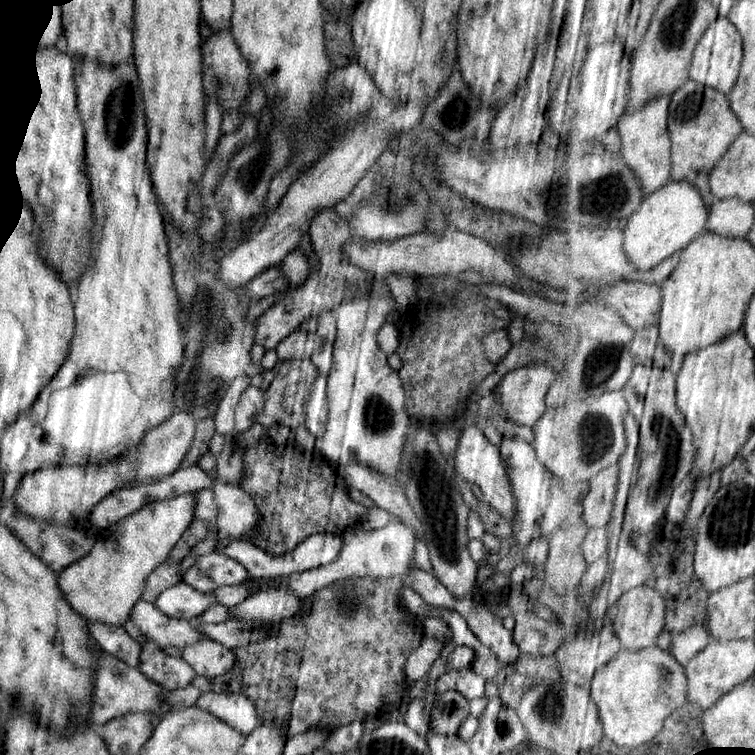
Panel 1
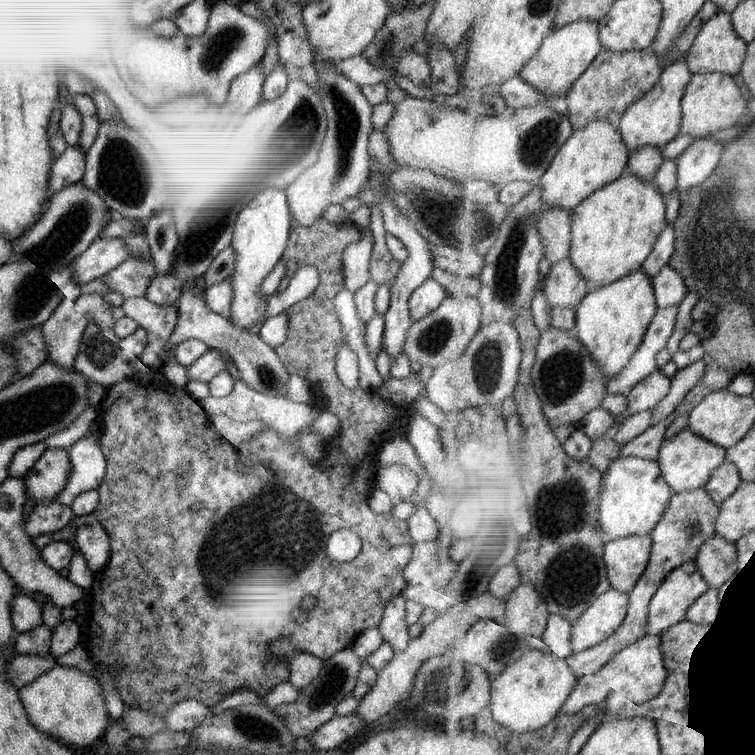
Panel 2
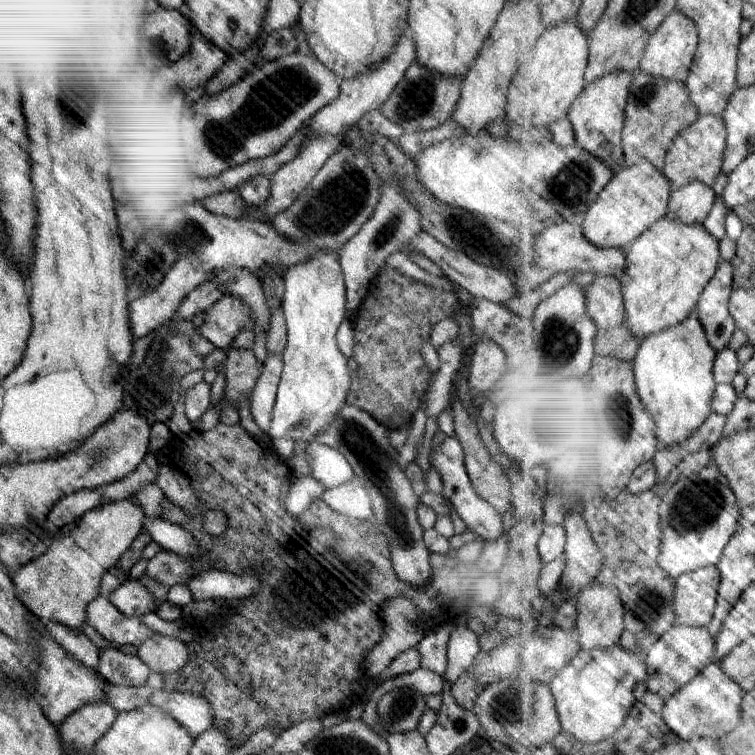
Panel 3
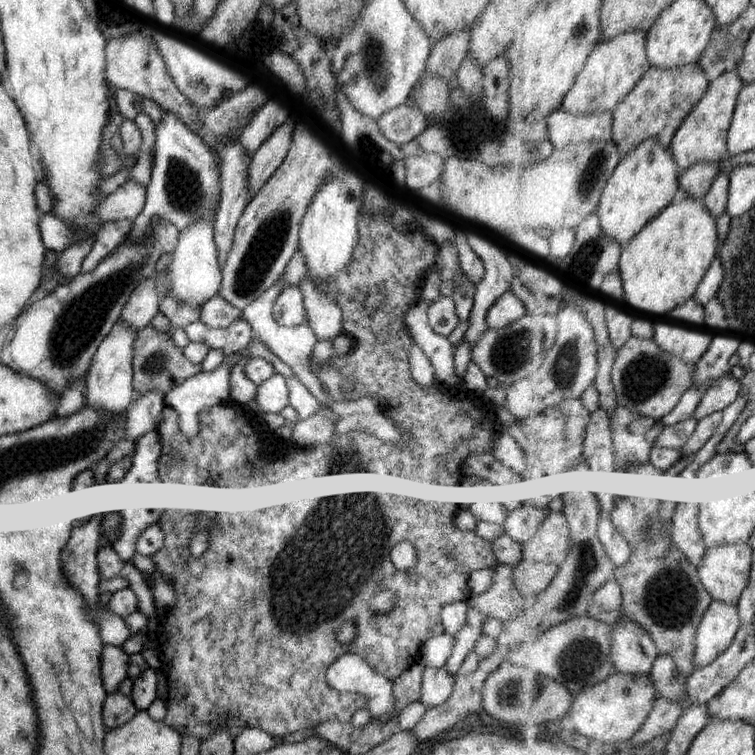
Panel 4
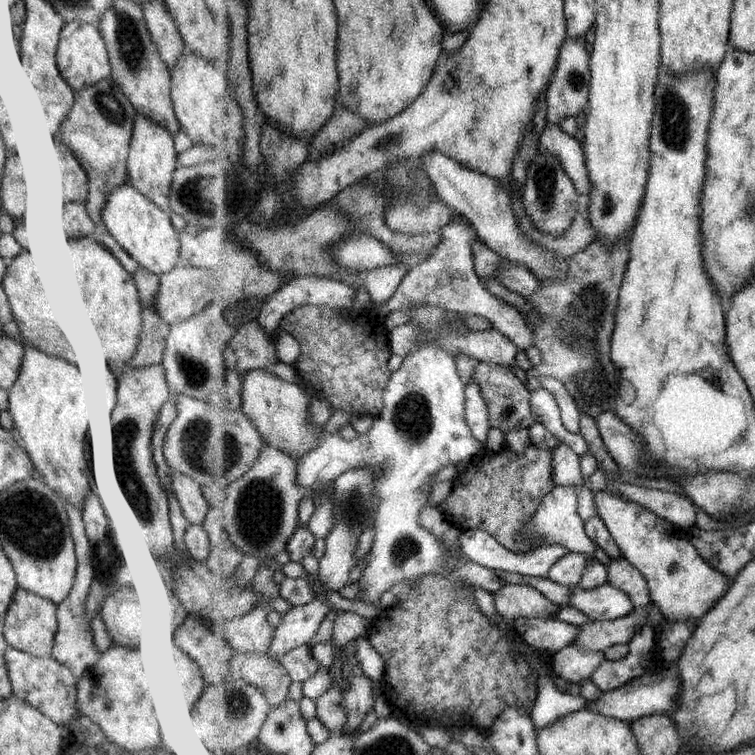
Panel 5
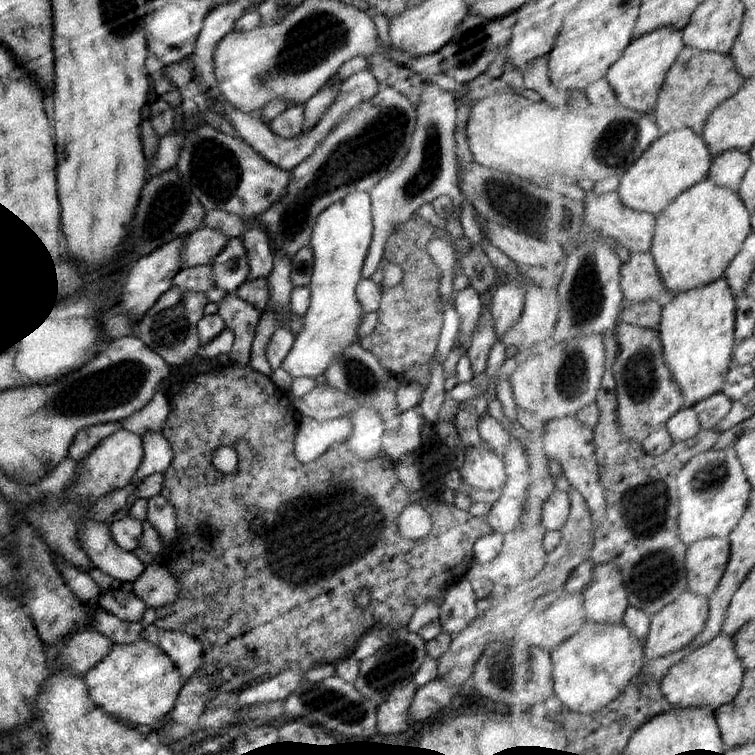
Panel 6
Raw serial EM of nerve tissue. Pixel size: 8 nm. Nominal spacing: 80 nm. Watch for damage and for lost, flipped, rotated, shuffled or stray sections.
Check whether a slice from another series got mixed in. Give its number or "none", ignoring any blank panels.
none

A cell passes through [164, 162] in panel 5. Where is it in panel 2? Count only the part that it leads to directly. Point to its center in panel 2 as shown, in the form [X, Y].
[568, 53]

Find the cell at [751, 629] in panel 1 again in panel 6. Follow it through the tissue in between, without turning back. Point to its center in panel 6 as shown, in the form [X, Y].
[707, 560]

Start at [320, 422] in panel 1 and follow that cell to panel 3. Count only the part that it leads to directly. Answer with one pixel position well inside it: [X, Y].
[261, 404]

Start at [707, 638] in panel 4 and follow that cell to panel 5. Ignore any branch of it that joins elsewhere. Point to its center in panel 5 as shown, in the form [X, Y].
[40, 682]

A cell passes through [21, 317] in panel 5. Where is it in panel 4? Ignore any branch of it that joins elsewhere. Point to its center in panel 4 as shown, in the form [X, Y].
[662, 268]

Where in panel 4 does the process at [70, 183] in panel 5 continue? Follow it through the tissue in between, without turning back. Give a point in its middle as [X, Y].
[706, 135]

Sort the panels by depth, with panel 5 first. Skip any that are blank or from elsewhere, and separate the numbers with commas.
5, 1, 3, 6, 2, 4

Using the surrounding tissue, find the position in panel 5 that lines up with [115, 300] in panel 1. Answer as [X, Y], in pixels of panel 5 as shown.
[681, 301]

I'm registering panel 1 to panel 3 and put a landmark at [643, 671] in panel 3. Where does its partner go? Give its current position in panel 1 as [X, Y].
[686, 678]

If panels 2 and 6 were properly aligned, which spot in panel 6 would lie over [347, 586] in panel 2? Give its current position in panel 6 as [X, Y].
[412, 567]

